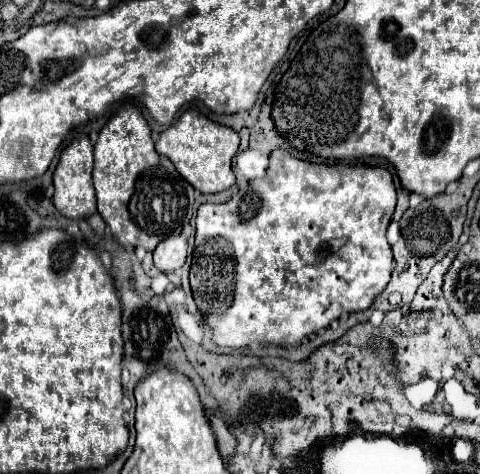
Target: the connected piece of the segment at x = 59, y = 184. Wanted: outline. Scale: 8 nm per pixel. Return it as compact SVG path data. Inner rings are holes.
M79 134L63 152L59 158L59 164L53 174L55 194L53 202L55 208L67 216L67 218L87 218L97 212L97 200L95 200L95 188L91 182L91 168L93 168L93 144L87 134Z

